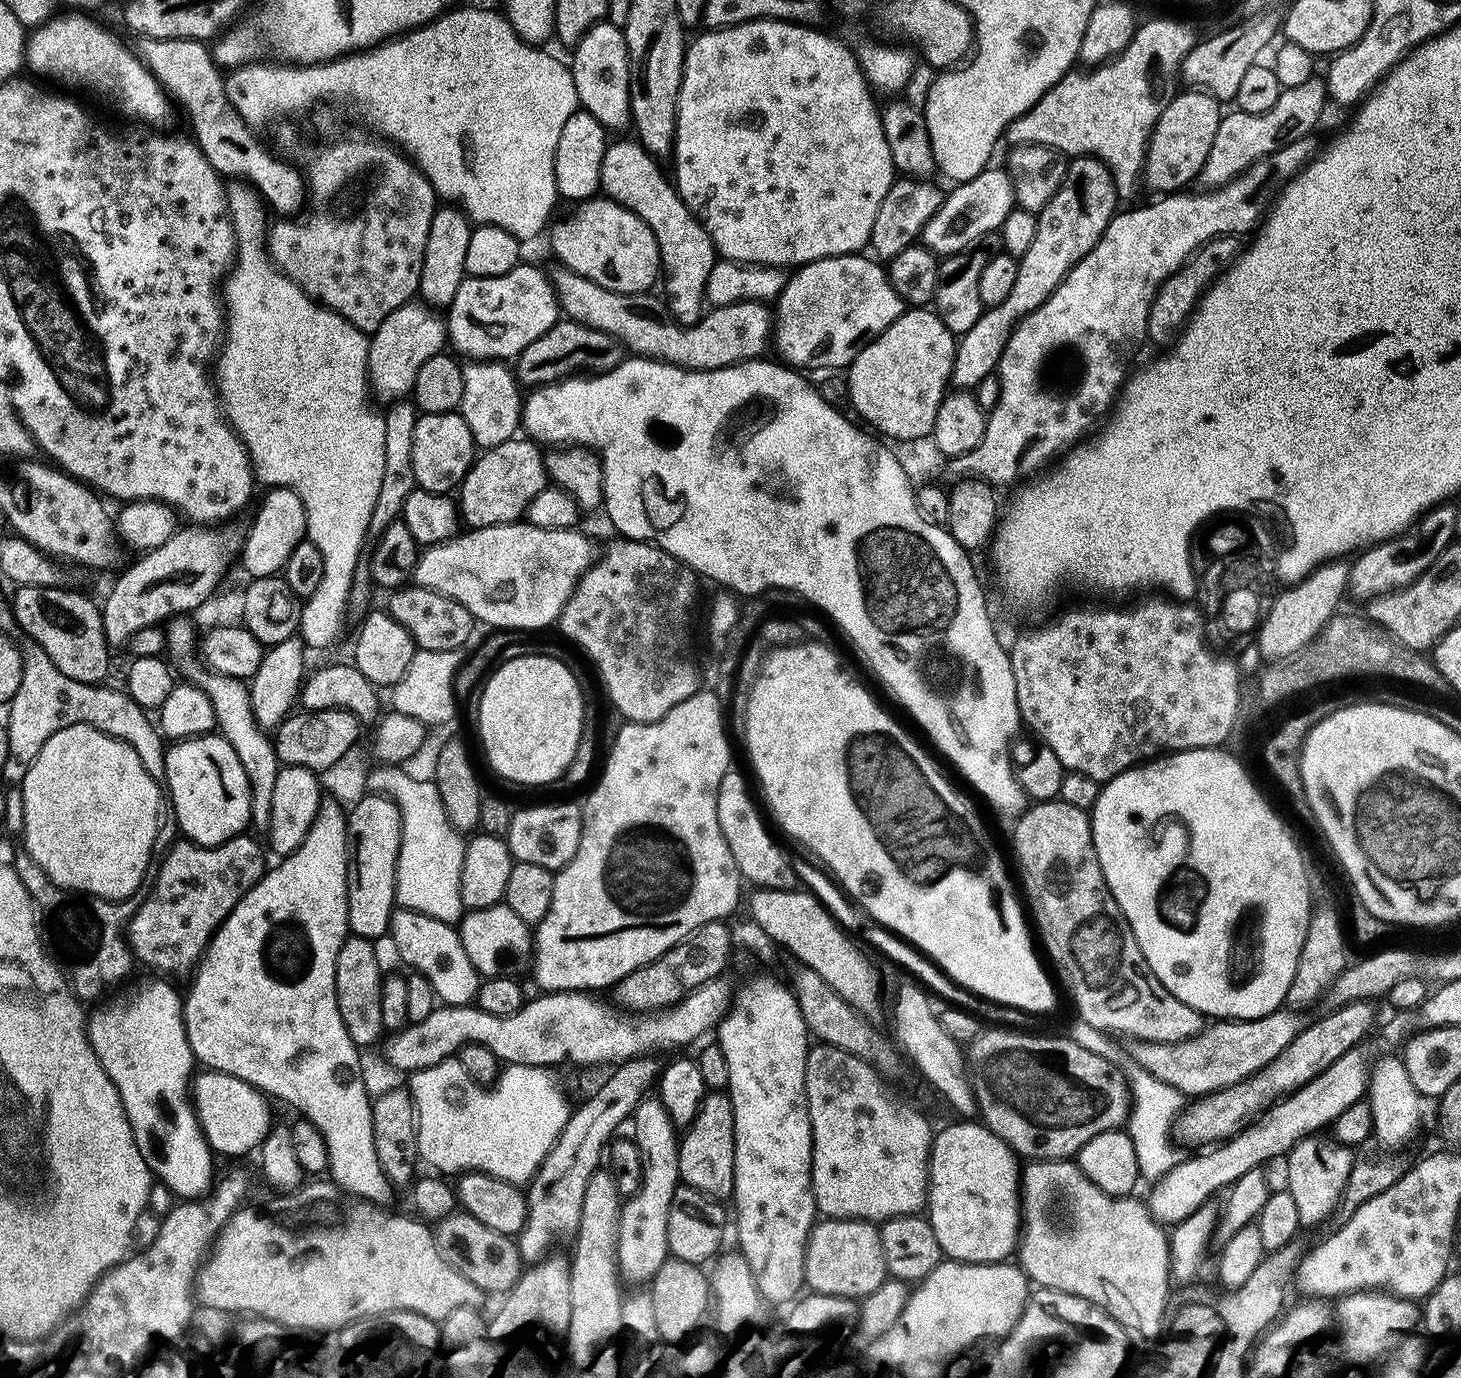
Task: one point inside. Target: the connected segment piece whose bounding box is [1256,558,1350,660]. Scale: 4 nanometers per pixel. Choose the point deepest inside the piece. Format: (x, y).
(1300, 613)

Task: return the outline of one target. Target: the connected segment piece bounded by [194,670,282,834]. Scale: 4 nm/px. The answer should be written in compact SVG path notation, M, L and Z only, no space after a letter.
M201 670L194 677L195 683L210 698L216 715L216 726L219 735L234 746L234 754L238 754L238 762L242 762L242 770L246 770L246 778L250 785L250 810L252 811L251 827L257 833L267 833L270 826L270 806L274 803L274 782L278 782L278 774L282 767L276 757L276 745L273 737L254 718L252 709L252 693L243 679L221 676L217 672Z

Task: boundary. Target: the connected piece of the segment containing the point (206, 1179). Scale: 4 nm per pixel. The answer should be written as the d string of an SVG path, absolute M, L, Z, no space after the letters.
M156 979L160 980L148 980L141 988L134 989L129 996L124 996L121 1000L112 1000L109 1004L102 1005L93 1016L91 1013L86 1020L86 1031L88 1033L88 1041L94 1050L94 1054L98 1058L98 1062L106 1070L106 1074L110 1078L112 1085L118 1090L120 1101L124 1107L124 1113L132 1127L134 1142L146 1162L148 1171L152 1173L153 1177L155 1177L159 1183L165 1184L177 1198L194 1200L203 1197L205 1193L213 1187L214 1175L212 1176L212 1159L214 1159L214 1153L212 1149L208 1147L208 1143L204 1137L204 1131L200 1128L200 1120L196 1116L196 1109L190 1095L190 1085L194 1079L194 1067L192 1068L192 1064L194 1065L194 1057L192 1055L192 1047L188 1041L188 1035L184 1029L184 1006L181 993L176 993L175 990L167 984L167 982L169 983L167 979Z

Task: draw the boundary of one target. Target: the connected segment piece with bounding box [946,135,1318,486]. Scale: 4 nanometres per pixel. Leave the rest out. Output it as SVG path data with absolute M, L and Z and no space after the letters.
M1311 135L1303 136L1298 142L1290 142L1257 164L1251 164L1241 176L1221 187L1200 190L1204 192L1196 192L1193 196L1188 190L1181 190L1161 195L1153 204L1144 204L1129 212L1117 211L1094 250L1082 257L1056 287L1054 294L1050 294L1038 310L1023 316L1010 334L998 369L1000 397L987 417L982 442L974 451L949 459L946 464L949 474L957 478L979 478L991 486L1019 485L1081 443L1087 437L1084 435L1092 420L1107 417L1118 399L1126 379L1124 360L1131 358L1132 351L1140 343L1145 343L1148 315L1156 291L1208 241L1223 235L1235 237L1236 232L1251 233L1280 195L1280 189L1316 155L1316 139Z

